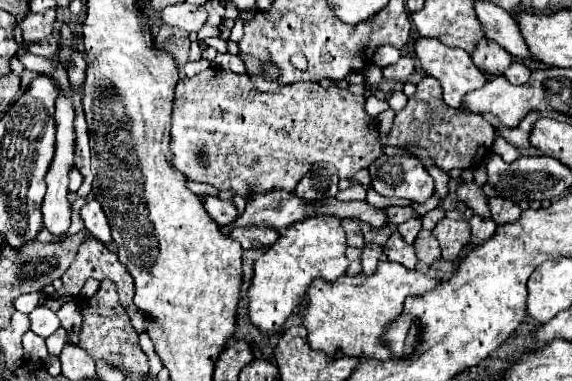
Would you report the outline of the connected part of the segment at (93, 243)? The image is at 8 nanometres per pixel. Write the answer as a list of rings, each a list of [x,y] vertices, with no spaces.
[[[90,234],[86,236],[86,242],[82,242],[82,246],[78,248],[78,254],[76,254],[72,266],[70,266],[70,268],[66,270],[66,274],[62,276],[62,282],[64,282],[62,288],[60,288],[56,294],[48,296],[48,298],[44,300],[44,304],[50,306],[52,310],[58,310],[60,304],[64,304],[66,300],[72,300],[72,298],[76,298],[76,296],[80,294],[80,290],[82,290],[82,286],[84,286],[84,282],[86,282],[88,278],[94,278],[94,280],[98,281],[102,281],[104,278],[110,278],[117,286],[119,300],[126,309],[132,326],[136,328],[136,332],[142,332],[142,330],[144,330],[144,314],[140,314],[140,310],[138,310],[138,307],[132,302],[132,296],[134,296],[134,282],[132,282],[130,274],[128,274],[126,268],[118,262],[117,254],[110,252],[102,242],[98,242],[98,240],[92,238]]]

